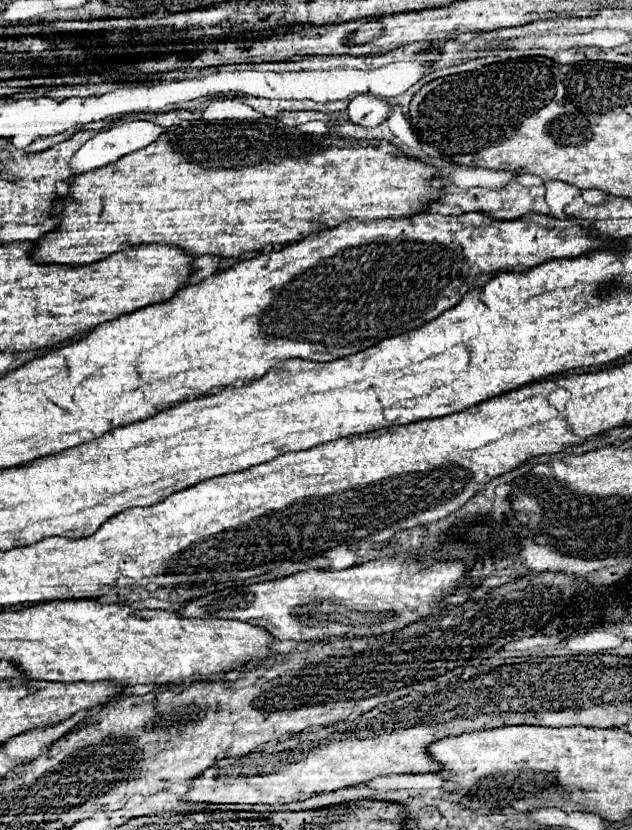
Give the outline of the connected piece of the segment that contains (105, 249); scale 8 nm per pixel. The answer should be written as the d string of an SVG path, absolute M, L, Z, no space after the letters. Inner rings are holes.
M258 118L258 120L242 120L242 122L192 122L186 128L178 128L176 132L164 132L156 142L152 142L146 148L140 148L136 152L130 152L124 156L124 160L118 160L116 164L108 164L104 168L96 168L92 172L84 172L74 178L72 194L68 198L62 198L62 212L60 212L60 226L36 242L34 260L36 262L50 262L50 264L94 264L98 260L108 258L114 252L126 250L130 246L140 244L170 244L178 246L194 256L214 254L220 258L230 256L242 256L246 252L260 252L268 250L270 246L286 246L292 242L300 242L310 234L336 228L344 220L372 220L372 218L408 218L414 214L424 212L432 202L440 198L440 188L432 186L432 180L440 176L440 170L406 156L400 152L394 144L386 140L356 140L356 138L340 138L336 134L304 134L298 128L286 126L282 120L276 118Z

